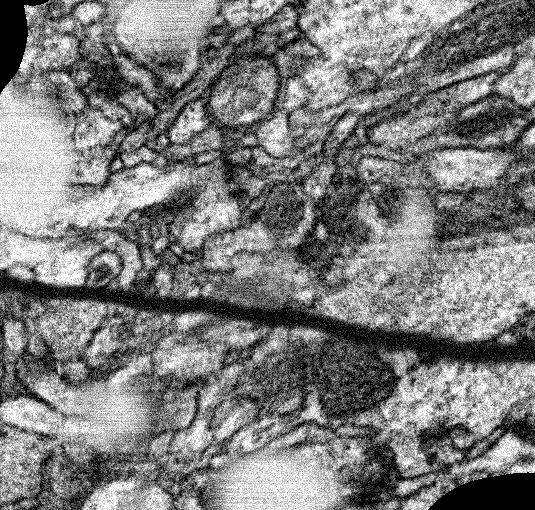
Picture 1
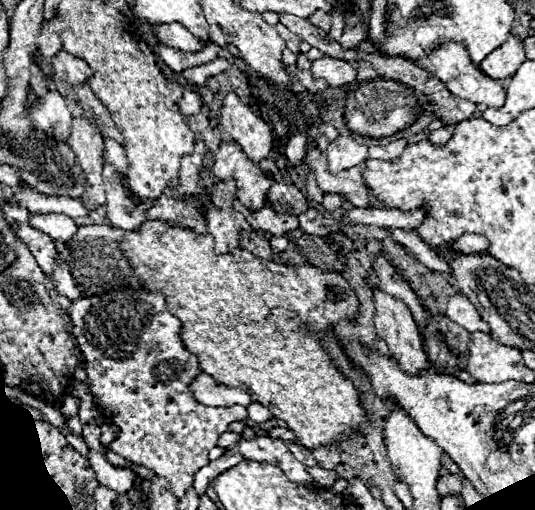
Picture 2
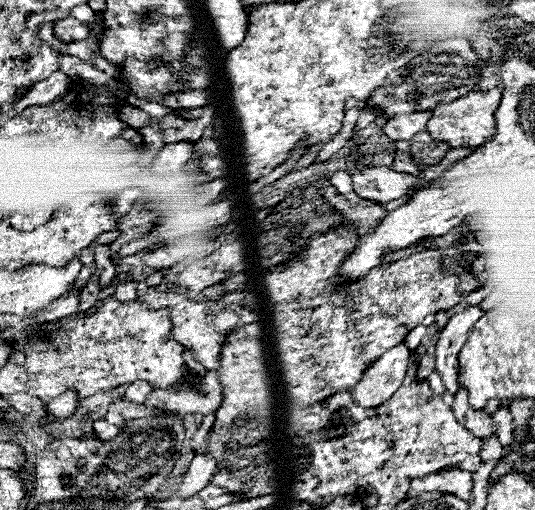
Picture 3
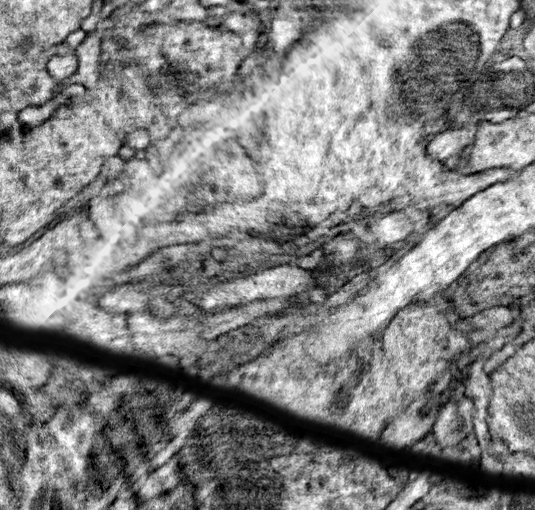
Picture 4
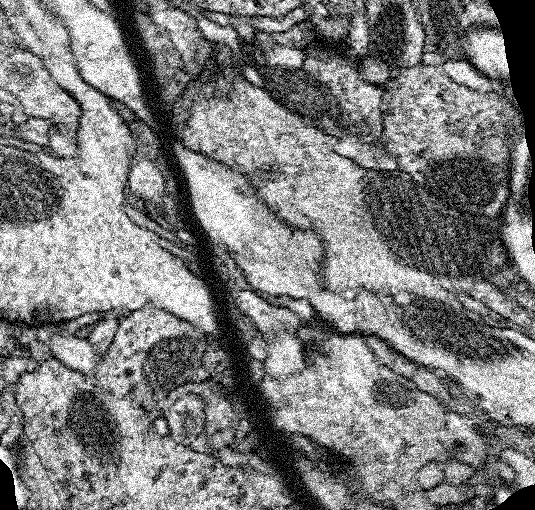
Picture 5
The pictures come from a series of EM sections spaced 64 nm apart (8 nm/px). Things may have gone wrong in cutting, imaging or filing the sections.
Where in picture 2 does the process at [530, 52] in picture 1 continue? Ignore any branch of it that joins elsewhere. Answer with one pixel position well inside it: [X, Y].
[534, 360]

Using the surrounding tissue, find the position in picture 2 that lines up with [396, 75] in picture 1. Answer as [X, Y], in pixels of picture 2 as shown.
[447, 234]

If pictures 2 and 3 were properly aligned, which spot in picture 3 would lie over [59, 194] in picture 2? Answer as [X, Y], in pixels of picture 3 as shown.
[177, 455]

